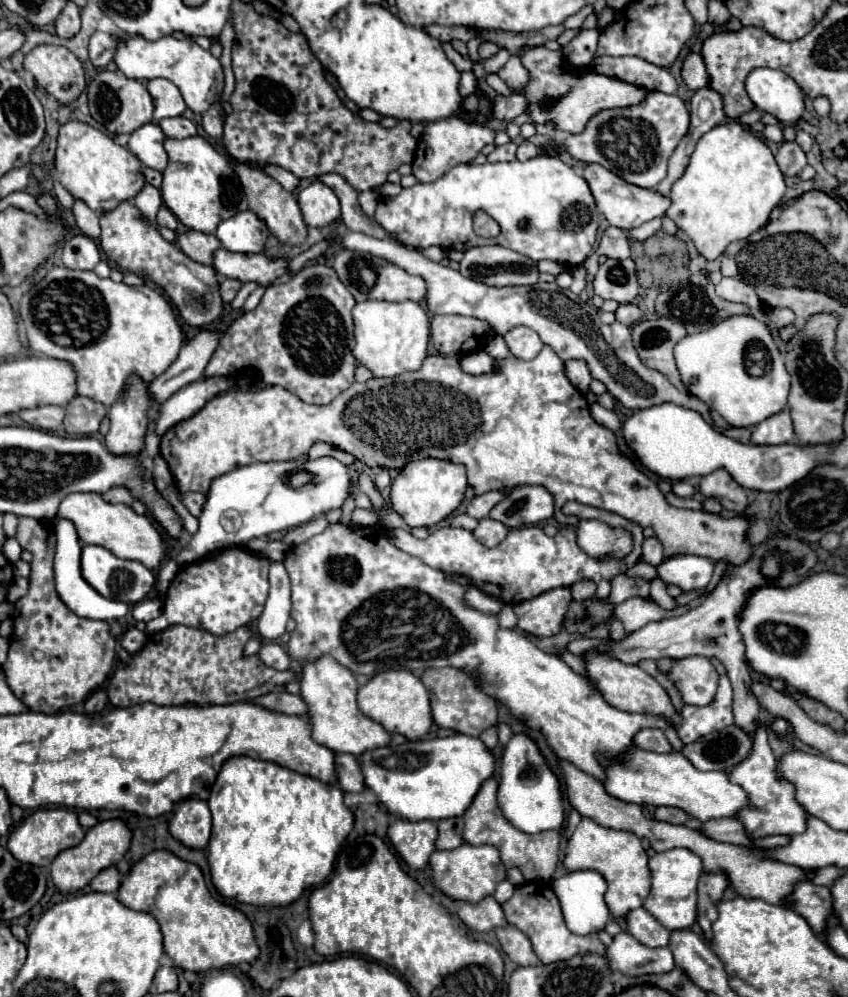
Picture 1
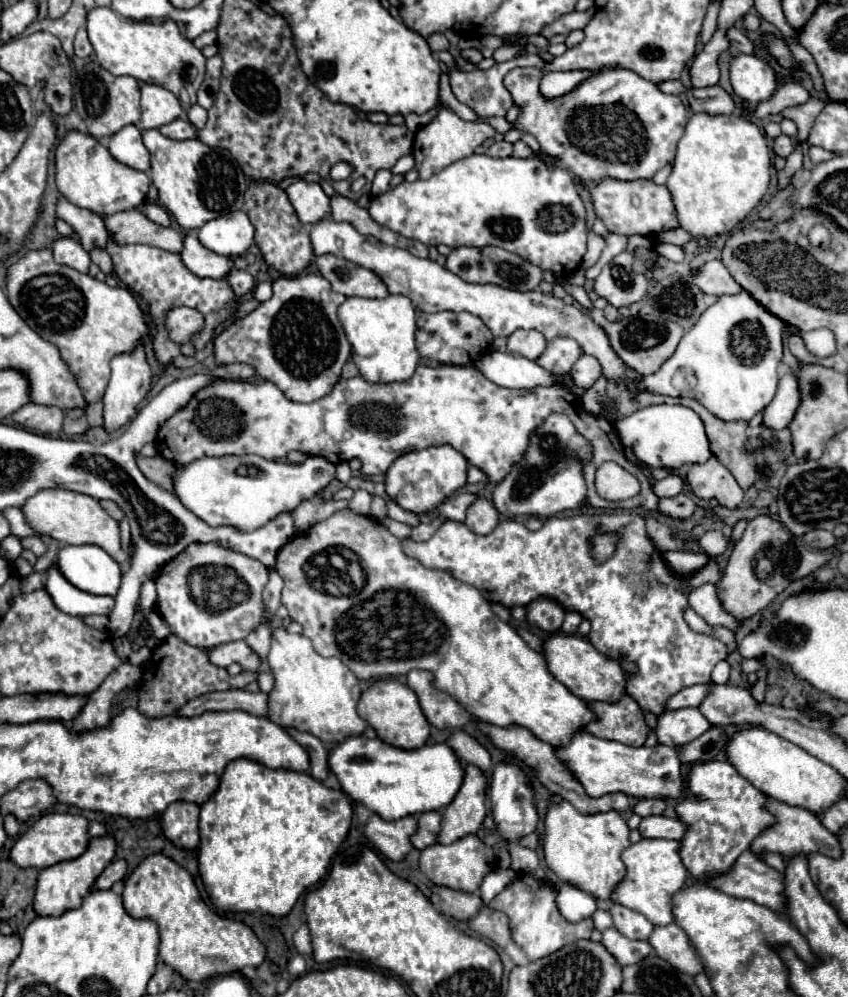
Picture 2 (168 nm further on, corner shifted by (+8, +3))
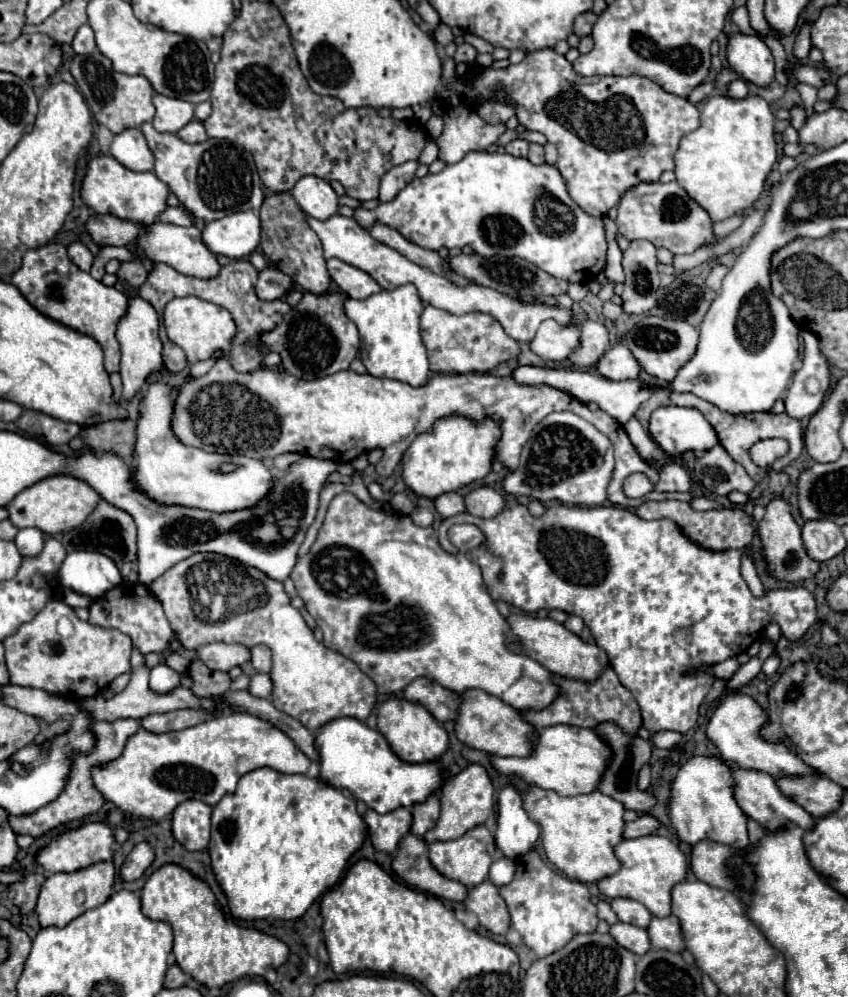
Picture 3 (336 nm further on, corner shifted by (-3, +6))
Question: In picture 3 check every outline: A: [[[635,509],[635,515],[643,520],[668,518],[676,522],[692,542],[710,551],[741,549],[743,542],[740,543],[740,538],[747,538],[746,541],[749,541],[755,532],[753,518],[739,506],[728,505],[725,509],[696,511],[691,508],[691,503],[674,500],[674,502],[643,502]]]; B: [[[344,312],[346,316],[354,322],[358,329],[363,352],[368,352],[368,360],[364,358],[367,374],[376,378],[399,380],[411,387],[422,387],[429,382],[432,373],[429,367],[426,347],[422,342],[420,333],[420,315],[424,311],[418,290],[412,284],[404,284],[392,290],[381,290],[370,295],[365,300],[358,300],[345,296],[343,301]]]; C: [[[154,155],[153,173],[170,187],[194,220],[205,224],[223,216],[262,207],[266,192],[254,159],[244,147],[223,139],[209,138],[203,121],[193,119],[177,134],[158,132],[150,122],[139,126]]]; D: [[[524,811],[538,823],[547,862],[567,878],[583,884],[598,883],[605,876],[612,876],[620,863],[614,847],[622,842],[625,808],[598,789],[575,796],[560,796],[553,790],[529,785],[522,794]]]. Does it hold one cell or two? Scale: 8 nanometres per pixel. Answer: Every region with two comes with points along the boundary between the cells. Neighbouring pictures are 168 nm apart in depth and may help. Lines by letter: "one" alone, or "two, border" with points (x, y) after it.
A: one
B: one
C: two, border (176, 135), (189, 143), (209, 138)
D: one

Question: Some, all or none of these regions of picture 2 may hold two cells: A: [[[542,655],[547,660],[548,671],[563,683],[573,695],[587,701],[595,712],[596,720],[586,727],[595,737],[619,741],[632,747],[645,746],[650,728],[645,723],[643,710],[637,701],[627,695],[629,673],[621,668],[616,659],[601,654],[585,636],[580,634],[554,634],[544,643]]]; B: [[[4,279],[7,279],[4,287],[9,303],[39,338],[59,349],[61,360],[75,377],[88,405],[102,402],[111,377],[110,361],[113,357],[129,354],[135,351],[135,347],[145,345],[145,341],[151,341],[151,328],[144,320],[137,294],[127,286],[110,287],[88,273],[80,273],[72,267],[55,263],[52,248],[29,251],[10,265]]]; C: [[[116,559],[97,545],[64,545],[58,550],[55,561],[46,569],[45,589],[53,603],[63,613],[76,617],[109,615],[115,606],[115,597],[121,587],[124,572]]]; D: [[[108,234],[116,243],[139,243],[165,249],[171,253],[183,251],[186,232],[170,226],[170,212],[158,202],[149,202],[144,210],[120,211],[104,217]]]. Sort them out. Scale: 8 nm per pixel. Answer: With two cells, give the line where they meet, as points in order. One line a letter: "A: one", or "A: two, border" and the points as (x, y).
A: two, border (626, 695), (614, 702), (596, 701), (590, 704)
B: one
C: two, border (56, 561), (60, 572), (78, 588), (93, 594), (107, 595), (114, 598)
D: two, border (142, 210), (149, 219), (160, 225), (169, 226)

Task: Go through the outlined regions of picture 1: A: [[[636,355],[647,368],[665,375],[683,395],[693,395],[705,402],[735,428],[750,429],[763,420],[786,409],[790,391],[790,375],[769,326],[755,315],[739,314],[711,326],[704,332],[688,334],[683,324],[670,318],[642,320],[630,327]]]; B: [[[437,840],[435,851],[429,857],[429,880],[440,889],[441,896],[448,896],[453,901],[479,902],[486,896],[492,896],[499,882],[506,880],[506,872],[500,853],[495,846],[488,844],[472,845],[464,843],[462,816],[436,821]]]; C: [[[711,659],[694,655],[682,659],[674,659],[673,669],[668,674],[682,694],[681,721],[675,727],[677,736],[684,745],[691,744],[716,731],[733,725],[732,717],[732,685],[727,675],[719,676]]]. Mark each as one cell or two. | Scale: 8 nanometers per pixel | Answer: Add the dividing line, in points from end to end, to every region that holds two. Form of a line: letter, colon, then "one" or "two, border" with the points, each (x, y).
A: two, border (688, 334), (673, 349), (676, 370), (687, 393)
B: two, border (463, 843), (451, 849), (435, 849)
C: two, border (720, 676), (714, 699), (710, 703), (707, 705), (684, 705)

